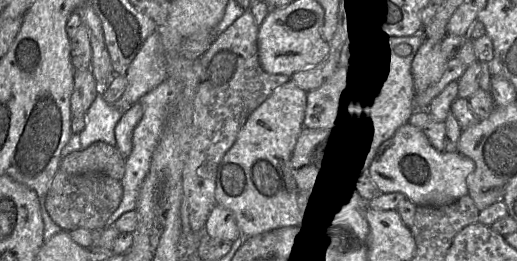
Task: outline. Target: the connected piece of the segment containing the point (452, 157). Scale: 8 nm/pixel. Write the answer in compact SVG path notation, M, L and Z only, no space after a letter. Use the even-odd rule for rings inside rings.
M407 123L377 152L367 178L380 194L399 192L417 206L441 206L468 194L467 177L474 169L472 159L458 152L437 151L421 130Z

